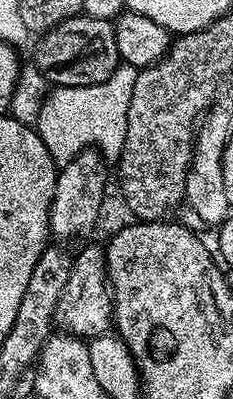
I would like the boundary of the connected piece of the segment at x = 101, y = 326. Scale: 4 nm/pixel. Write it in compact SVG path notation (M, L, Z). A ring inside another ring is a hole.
M87 245L78 254L74 254L71 263L71 278L65 283L65 291L61 291L61 299L57 303L54 324L62 332L72 337L94 339L104 336L112 328L115 302L111 300L111 287L107 275L107 254L104 246Z

